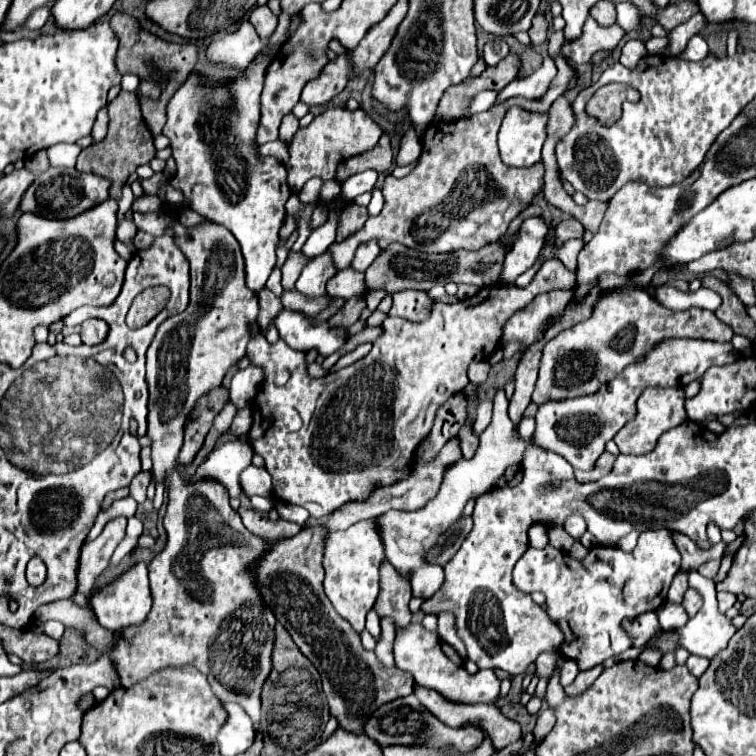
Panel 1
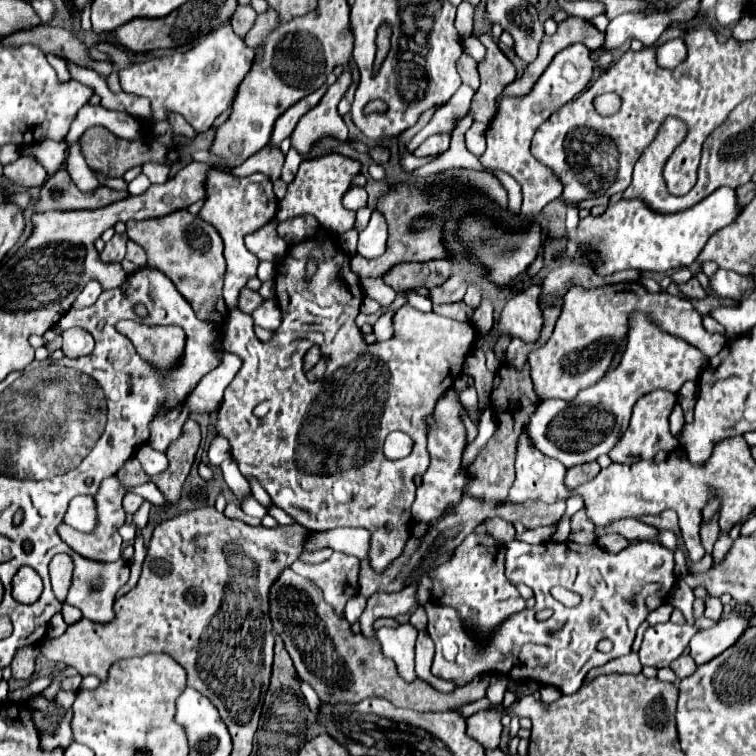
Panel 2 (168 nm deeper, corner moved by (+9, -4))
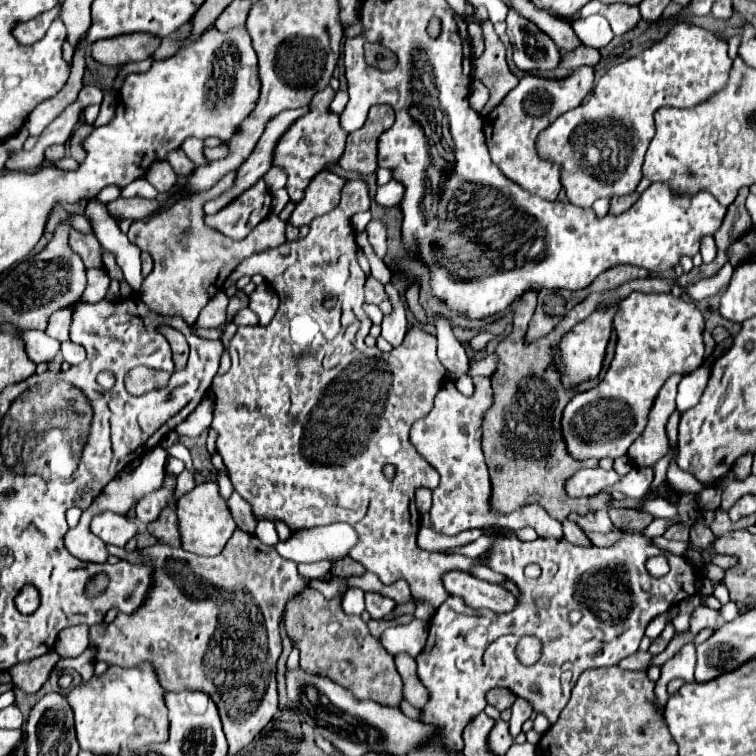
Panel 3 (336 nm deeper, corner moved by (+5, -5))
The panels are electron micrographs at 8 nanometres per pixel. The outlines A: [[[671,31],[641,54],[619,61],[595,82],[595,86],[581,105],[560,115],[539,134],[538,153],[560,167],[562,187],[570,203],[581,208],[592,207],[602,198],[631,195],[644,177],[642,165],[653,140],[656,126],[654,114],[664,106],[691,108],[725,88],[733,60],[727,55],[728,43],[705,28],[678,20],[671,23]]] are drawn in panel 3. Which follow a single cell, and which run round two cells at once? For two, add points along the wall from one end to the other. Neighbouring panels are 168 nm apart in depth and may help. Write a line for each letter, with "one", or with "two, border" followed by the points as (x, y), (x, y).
A: one

